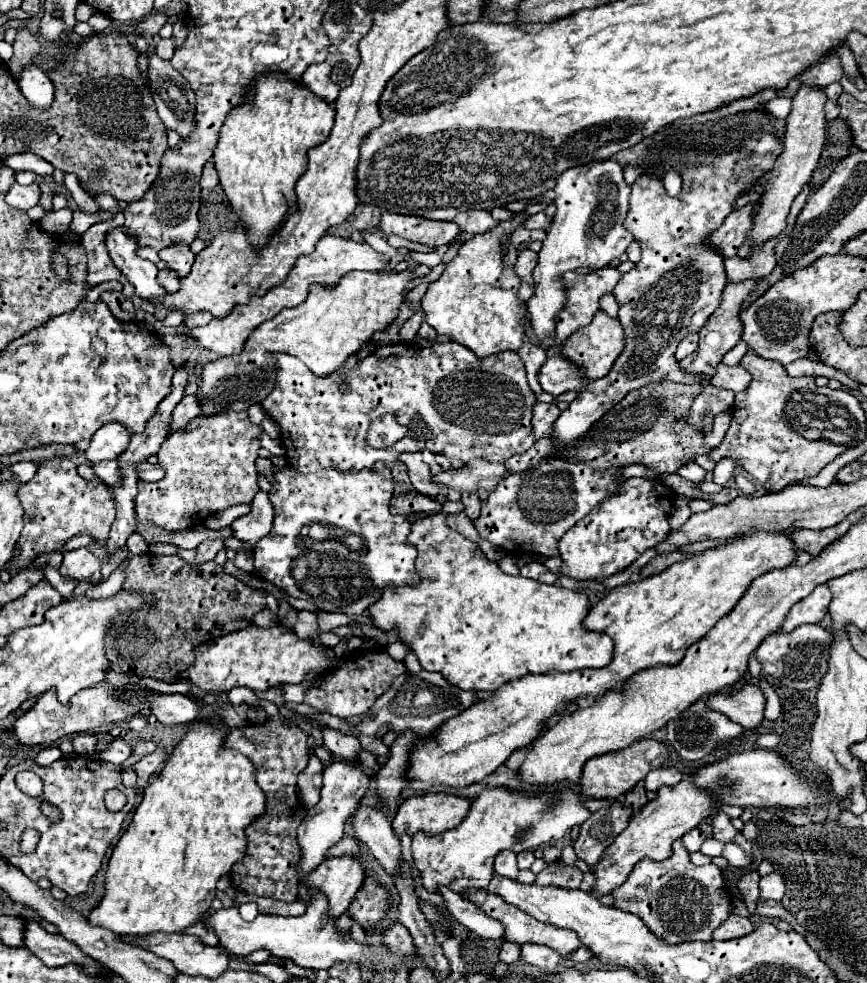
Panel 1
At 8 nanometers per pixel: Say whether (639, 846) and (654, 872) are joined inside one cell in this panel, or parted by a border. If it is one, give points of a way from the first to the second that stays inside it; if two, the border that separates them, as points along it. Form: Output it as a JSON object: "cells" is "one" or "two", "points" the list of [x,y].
{"cells":"two","points":[[618,888],[628,880],[630,873],[640,861],[652,860],[660,862],[669,859],[671,852],[673,852],[673,842],[676,839],[681,839]]}

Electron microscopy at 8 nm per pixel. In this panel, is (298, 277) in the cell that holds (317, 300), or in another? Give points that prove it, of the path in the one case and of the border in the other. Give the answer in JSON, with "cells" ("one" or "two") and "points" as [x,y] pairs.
{"cells":"two","points":[[278,315],[284,309],[297,307],[304,303],[312,285],[318,284],[325,288],[335,288],[340,283],[341,278],[347,274]]}

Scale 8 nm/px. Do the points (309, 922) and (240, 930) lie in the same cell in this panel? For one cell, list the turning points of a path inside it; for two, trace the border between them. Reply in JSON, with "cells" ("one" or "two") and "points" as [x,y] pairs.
{"cells":"one","points":[[274,935]]}

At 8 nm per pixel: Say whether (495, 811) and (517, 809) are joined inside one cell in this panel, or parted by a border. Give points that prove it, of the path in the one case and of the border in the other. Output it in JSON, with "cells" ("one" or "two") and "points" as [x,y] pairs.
{"cells":"one","points":[[506,810]]}

